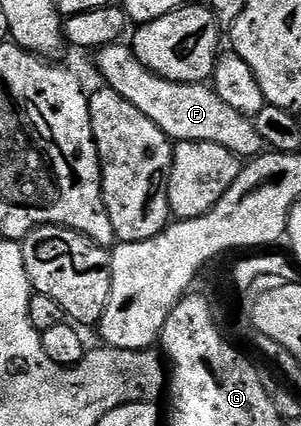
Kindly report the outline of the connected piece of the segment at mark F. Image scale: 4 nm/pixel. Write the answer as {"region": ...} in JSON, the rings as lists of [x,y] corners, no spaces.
{"region":[[[122,45],[103,46],[97,51],[98,70],[106,81],[103,83],[120,96],[124,96],[124,100],[128,100],[132,108],[140,108],[140,112],[144,112],[144,116],[148,116],[148,120],[152,120],[152,124],[156,124],[156,128],[160,128],[160,132],[164,132],[167,138],[174,142],[220,144],[220,148],[228,148],[228,152],[232,152],[239,160],[257,158],[263,153],[264,143],[260,132],[257,131],[255,119],[251,115],[236,112],[236,108],[228,108],[228,104],[224,104],[224,100],[220,100],[218,93],[209,85],[201,82],[173,82],[167,78],[161,78],[156,72],[140,64],[140,60],[129,45]]]}

